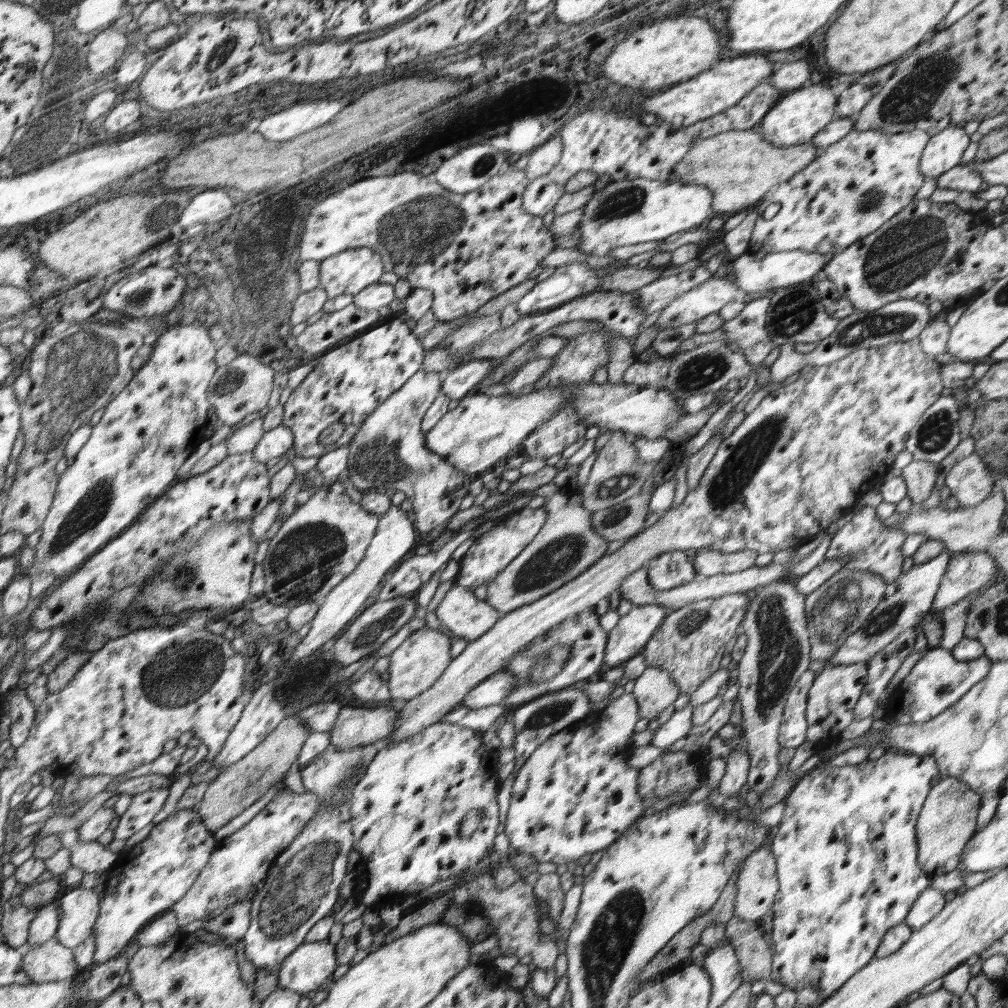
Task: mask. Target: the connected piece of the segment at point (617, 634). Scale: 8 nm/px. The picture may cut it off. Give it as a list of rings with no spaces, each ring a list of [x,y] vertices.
[[[657,604],[633,605],[631,610],[607,632],[602,670],[624,664],[647,645],[667,618],[666,606]]]

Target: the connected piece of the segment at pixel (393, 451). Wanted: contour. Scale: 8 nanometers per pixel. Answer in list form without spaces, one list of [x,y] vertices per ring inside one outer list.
[[[420,370],[378,409],[372,410],[362,430],[348,444],[350,452],[345,471],[347,480],[352,482],[352,491],[362,496],[370,491],[404,492],[413,504],[416,530],[419,530],[423,541],[433,538],[440,524],[448,522],[460,510],[460,502],[468,494],[468,486],[473,481],[426,447],[423,418],[439,396],[443,384],[444,376]]]

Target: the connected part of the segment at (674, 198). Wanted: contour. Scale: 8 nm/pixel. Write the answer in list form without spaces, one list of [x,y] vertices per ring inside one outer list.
[[[637,178],[634,181],[611,181],[603,189],[596,190],[587,204],[582,207],[582,218],[578,222],[578,232],[582,238],[577,249],[585,255],[595,254],[602,258],[621,246],[662,240],[680,230],[688,231],[688,228],[694,228],[694,226],[698,228],[698,224],[702,224],[704,220],[710,220],[710,216],[714,215],[712,200],[714,200],[714,190],[710,187],[684,184],[678,180],[665,182]]]

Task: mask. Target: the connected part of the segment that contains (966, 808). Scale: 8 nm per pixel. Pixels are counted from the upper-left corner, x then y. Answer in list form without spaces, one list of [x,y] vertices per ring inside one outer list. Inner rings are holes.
[[[942,778],[927,795],[915,826],[918,864],[924,873],[938,876],[957,868],[964,846],[980,832],[979,812],[983,796],[958,778]]]

